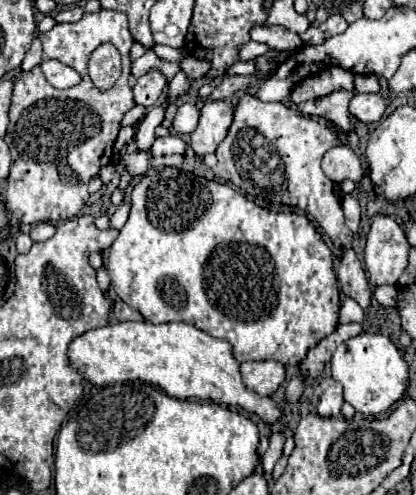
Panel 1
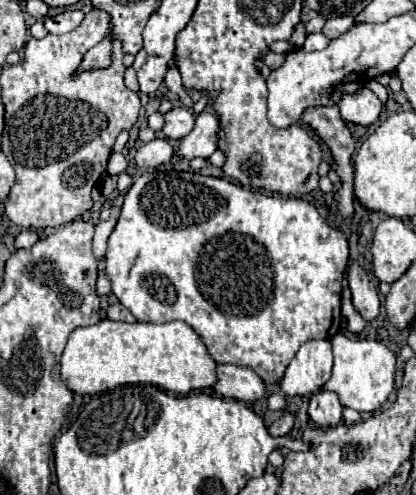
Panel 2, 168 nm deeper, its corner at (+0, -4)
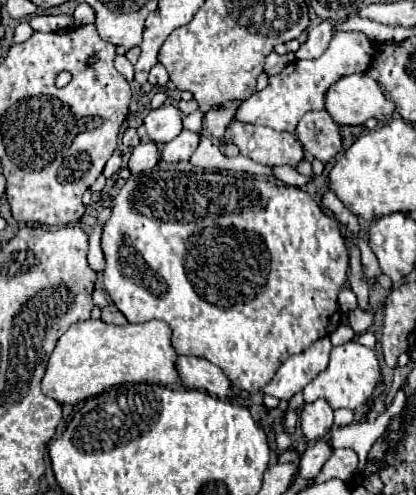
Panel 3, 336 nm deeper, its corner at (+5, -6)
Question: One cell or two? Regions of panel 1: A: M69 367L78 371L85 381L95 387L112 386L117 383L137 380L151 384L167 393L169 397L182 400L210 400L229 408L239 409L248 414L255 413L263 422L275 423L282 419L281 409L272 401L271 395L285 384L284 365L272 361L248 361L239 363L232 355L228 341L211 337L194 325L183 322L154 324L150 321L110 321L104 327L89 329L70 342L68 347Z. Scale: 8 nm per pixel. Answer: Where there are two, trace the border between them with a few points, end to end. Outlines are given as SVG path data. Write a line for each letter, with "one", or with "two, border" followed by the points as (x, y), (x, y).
A: two, border (240, 363), (239, 372), (243, 385), (257, 394), (269, 396)

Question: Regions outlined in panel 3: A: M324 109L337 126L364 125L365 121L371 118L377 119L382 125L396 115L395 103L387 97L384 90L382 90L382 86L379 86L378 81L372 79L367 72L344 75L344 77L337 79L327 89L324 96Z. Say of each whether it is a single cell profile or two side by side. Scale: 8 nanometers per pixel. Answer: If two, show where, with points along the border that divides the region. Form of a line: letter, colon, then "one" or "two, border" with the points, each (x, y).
A: one

